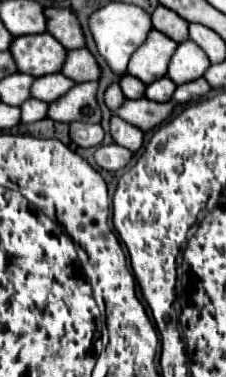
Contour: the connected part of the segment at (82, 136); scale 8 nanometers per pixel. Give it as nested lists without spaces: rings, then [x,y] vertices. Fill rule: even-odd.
[[[70,123],[70,139],[80,147],[98,147],[104,139],[104,129],[94,123]]]

